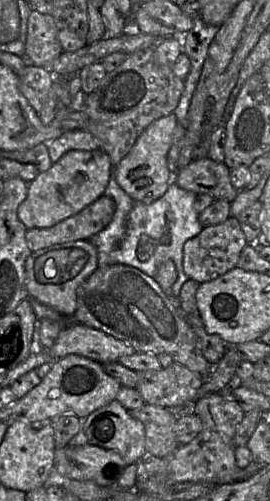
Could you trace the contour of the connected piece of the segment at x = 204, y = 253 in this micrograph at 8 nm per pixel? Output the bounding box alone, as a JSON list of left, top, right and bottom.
[183,216,247,284]

